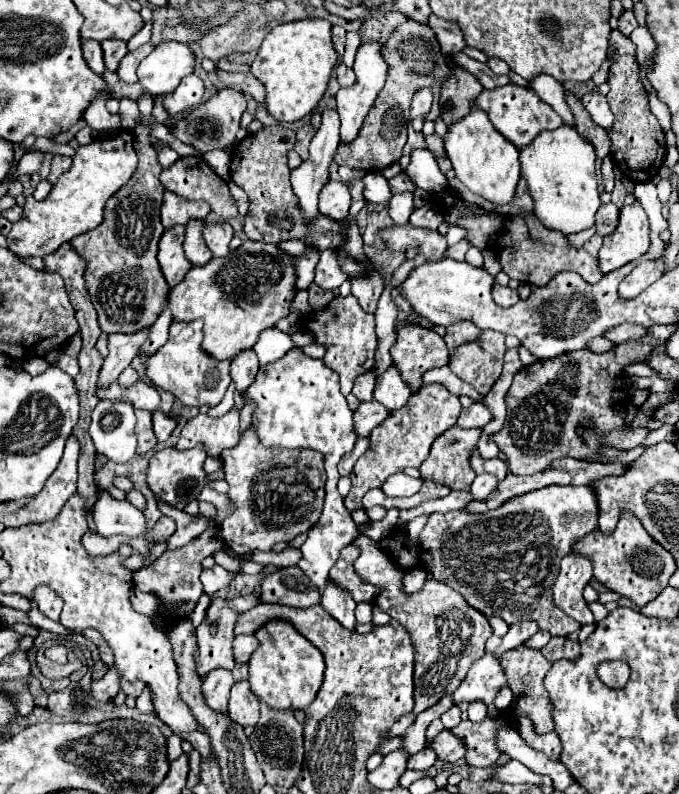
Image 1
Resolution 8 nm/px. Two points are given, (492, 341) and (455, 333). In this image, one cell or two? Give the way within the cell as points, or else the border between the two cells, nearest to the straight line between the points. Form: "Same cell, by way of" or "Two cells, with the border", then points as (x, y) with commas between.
Two cells, with the border (448, 361), (452, 360), (454, 353), (463, 344), (473, 343), (475, 340), (477, 340), (482, 331)

